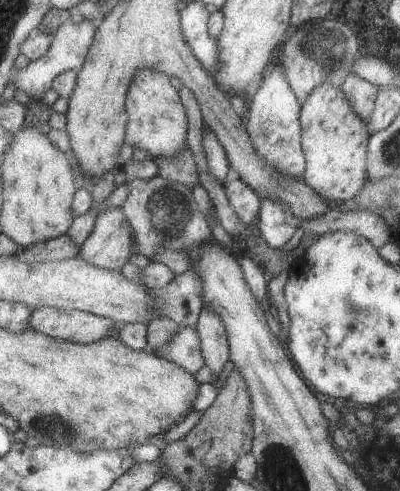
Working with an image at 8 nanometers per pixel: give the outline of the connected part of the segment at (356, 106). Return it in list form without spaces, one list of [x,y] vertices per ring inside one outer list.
[[[348,74],[343,81],[337,81],[339,89],[346,95],[352,108],[366,123],[370,122],[379,87],[361,79],[357,74]]]

